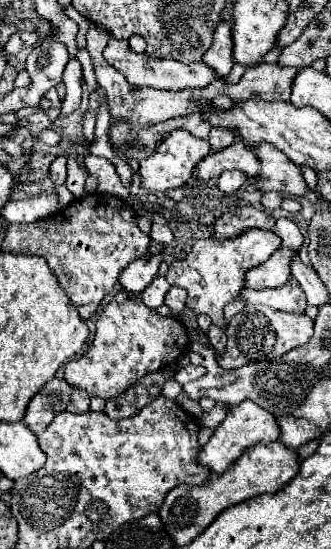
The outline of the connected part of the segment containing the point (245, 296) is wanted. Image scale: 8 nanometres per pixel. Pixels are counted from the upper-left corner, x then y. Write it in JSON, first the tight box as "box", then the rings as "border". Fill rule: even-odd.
{"box":[239,277,307,313],"border":[[[291,277],[283,287],[275,289],[243,289],[239,297],[245,301],[245,305],[267,305],[277,311],[287,311],[287,313],[305,313],[307,307],[307,297],[305,291],[301,289],[299,281]]]}

